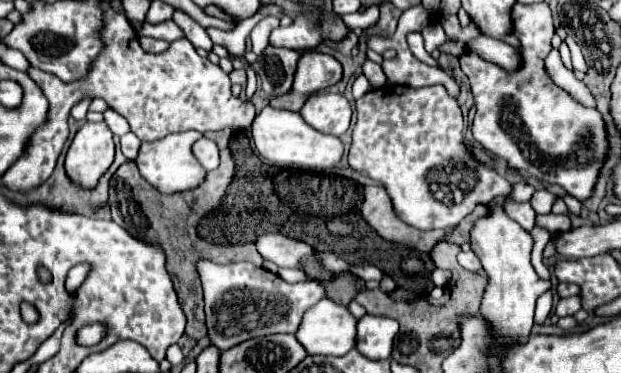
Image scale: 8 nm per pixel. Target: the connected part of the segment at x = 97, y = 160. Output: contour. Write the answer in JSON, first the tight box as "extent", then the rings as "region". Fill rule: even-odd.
{"extent":[66,122,114,188],"region":[[[86,122],[66,152],[68,176],[84,188],[94,188],[114,160],[112,132],[106,122]]]}

